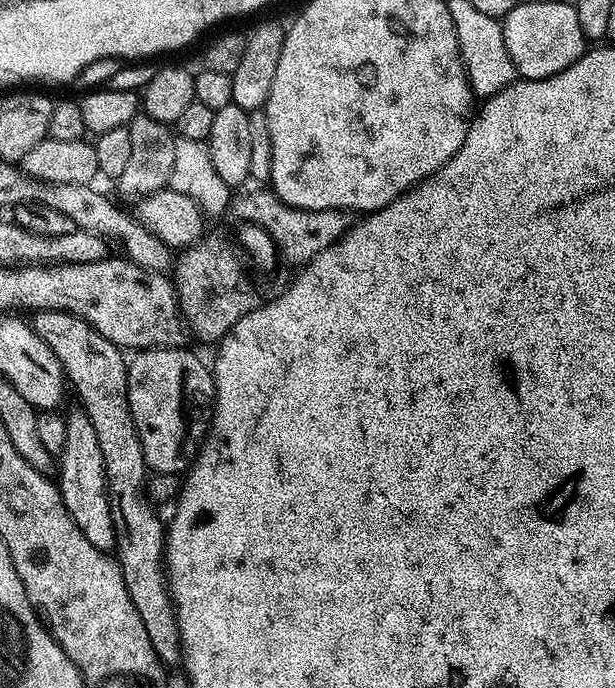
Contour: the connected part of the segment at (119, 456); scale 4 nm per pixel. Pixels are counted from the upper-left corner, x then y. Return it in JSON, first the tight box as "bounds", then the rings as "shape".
{"bounds":[30,308,182,665],"shape":[[[41,308],[30,316],[32,329],[54,350],[60,365],[64,367],[67,383],[80,399],[83,415],[90,418],[94,434],[102,446],[102,460],[108,478],[108,497],[116,531],[115,559],[122,570],[130,602],[146,626],[150,646],[158,654],[161,664],[179,665],[182,660],[180,627],[176,617],[176,605],[172,597],[170,577],[166,571],[166,524],[160,521],[152,500],[148,497],[150,469],[144,461],[142,442],[138,442],[138,430],[130,414],[128,401],[128,360],[114,342],[102,338],[94,326],[82,318],[60,309]]]}

